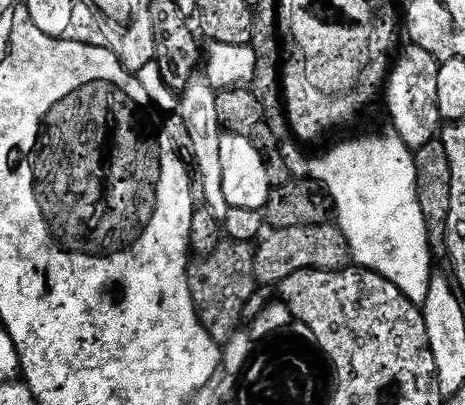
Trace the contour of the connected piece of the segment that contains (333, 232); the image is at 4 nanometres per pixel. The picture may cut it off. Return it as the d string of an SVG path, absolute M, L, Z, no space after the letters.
M335 224L272 229L270 233L255 246L255 281L259 284L278 284L302 270L342 270L351 258L343 231Z

